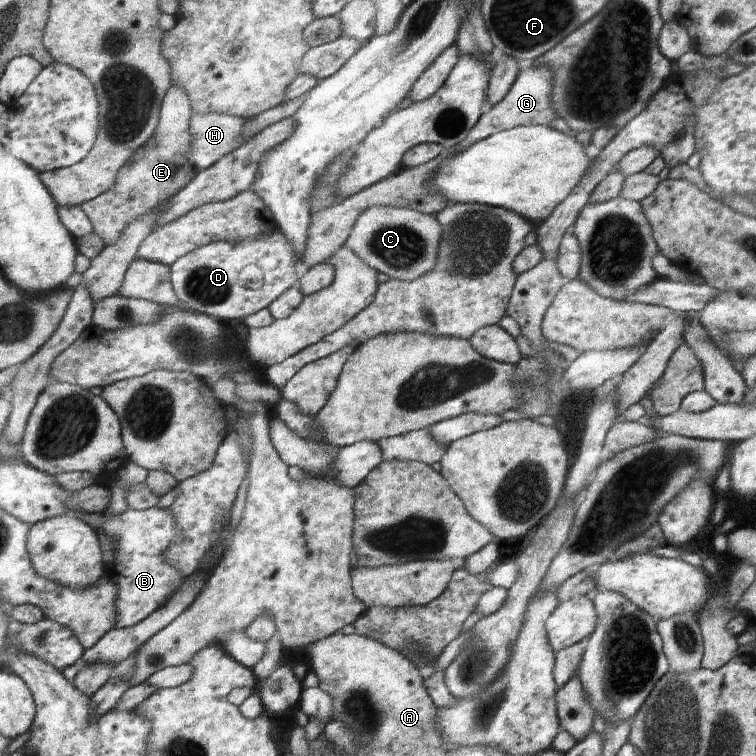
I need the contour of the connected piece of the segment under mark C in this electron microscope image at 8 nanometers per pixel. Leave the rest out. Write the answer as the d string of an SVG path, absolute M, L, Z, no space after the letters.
M376 205L360 214L345 243L376 272L412 282L437 265L441 236L442 225L436 216L406 207Z

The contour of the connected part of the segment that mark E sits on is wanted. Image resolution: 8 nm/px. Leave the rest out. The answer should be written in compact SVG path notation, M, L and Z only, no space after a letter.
M172 83L162 99L154 134L127 160L111 190L81 204L81 209L93 224L93 232L101 236L106 247L120 240L126 227L154 211L198 174L198 168L189 159L193 141L190 130L192 115L188 97Z

